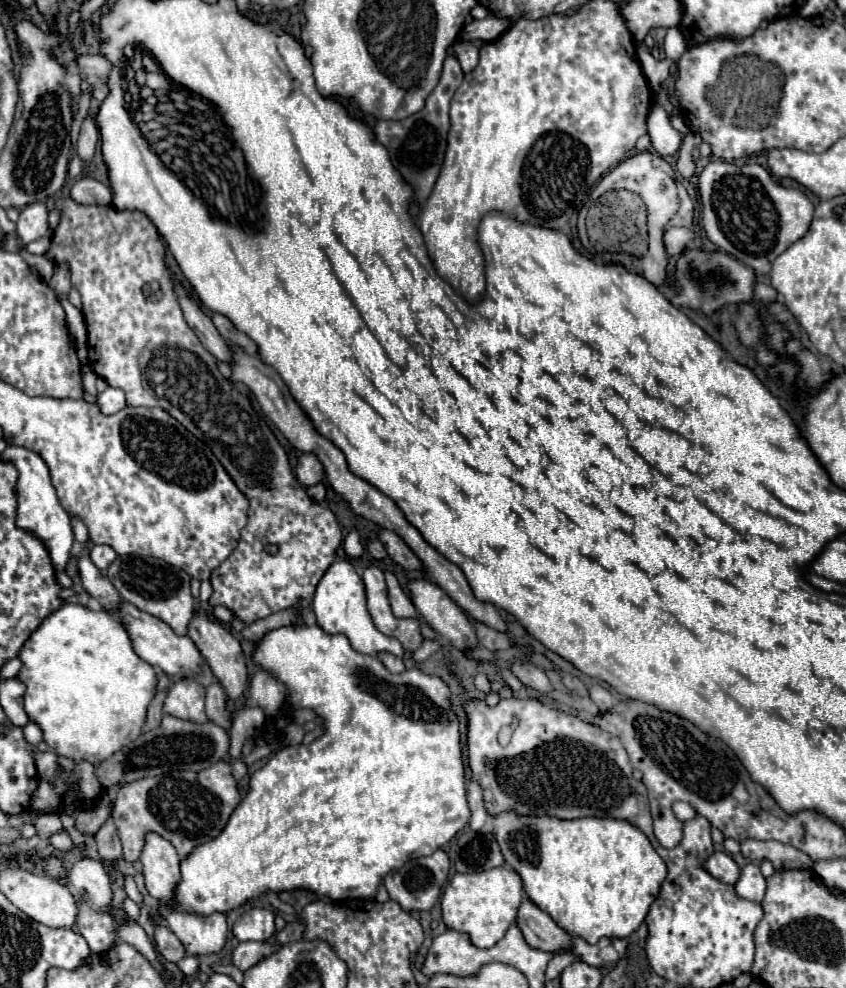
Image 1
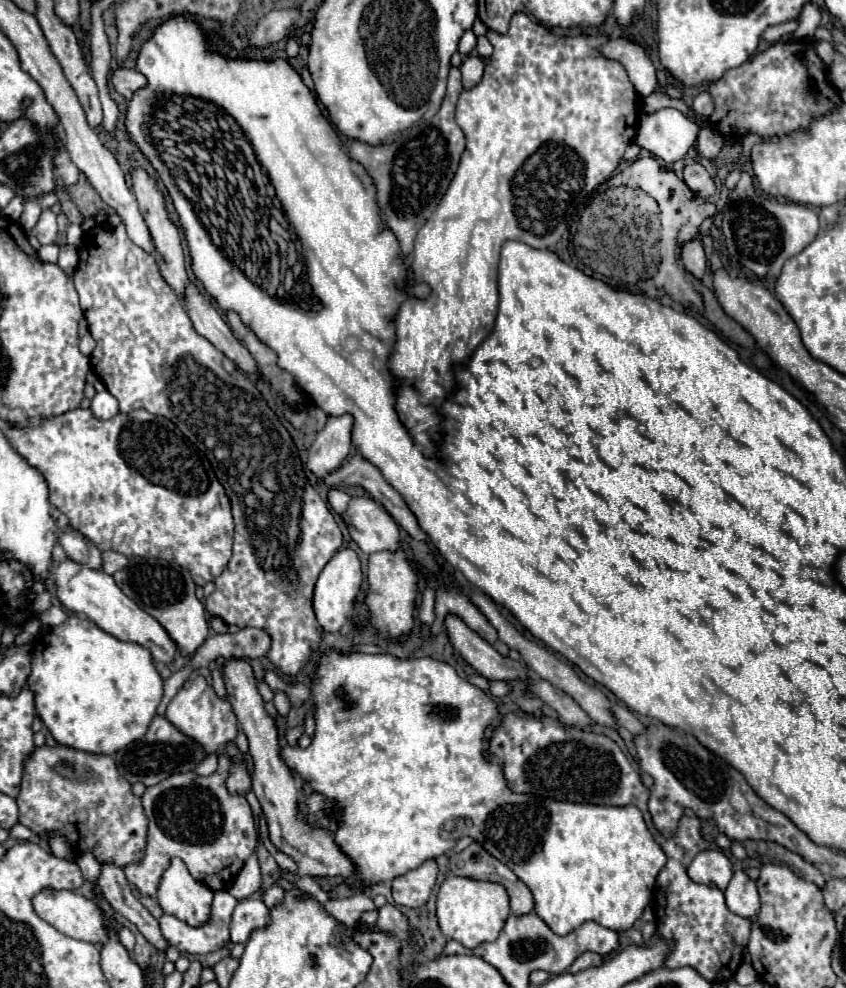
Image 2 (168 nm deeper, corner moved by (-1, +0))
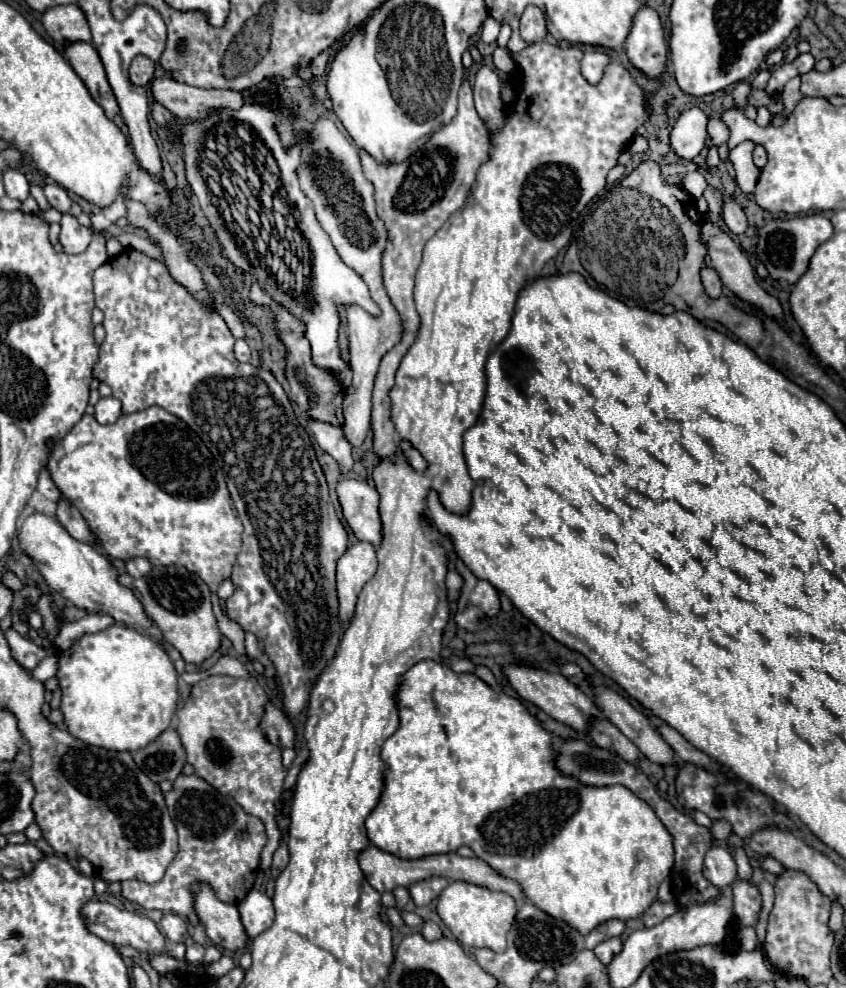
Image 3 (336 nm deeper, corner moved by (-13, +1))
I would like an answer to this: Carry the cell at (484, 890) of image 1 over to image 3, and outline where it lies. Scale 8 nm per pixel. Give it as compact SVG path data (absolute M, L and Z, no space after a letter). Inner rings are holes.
M452 882L440 892L436 912L440 920L450 928L454 938L464 948L490 948L492 952L504 952L506 934L512 928L516 916L516 902L504 892L494 892L468 882Z

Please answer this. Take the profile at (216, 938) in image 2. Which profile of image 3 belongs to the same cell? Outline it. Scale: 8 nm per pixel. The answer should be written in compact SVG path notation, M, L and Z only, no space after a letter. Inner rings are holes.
M172 912L162 916L160 930L166 934L166 938L170 942L182 942L182 940L188 938L188 928L186 928L184 918L180 918L178 914L172 914Z

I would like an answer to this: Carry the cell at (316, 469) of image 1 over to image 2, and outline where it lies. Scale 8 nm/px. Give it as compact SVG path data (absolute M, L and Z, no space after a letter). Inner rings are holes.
M350 415L328 417L326 427L316 435L308 449L308 469L316 477L324 477L336 471L352 451L350 431L354 419Z

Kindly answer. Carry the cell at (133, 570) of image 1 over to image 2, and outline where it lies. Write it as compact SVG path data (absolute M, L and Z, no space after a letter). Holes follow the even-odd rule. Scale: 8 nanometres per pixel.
M134 557L128 561L128 565L114 575L116 585L148 615L152 615L166 631L168 635L176 641L180 651L184 655L192 655L206 639L208 635L208 625L206 625L206 611L204 605L196 599L194 595L194 581L186 569L182 569L176 563L170 561L146 561L140 557Z

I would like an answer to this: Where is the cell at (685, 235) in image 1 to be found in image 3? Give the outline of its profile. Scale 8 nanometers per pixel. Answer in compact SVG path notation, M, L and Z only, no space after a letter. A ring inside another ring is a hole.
M702 268L702 284L706 288L706 294L710 298L720 298L722 296L722 280L712 268Z

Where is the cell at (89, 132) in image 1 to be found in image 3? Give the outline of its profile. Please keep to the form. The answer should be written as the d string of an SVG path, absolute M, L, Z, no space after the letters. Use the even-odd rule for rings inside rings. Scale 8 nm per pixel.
M74 42L74 44L66 46L64 56L68 58L74 72L82 78L86 88L90 90L90 96L104 108L106 116L110 120L114 120L114 116L120 112L120 108L118 108L112 88L106 80L106 72L104 72L104 66L100 62L96 48L88 42Z

